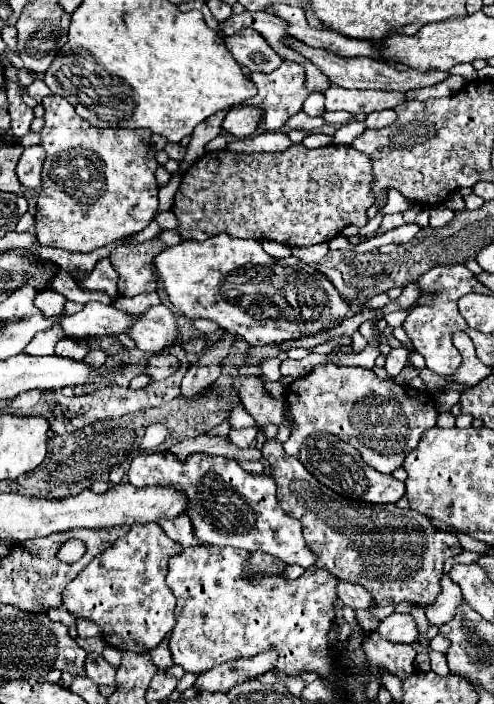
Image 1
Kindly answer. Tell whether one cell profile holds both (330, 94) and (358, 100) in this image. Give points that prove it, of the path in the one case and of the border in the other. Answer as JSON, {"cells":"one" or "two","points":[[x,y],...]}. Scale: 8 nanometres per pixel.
{"cells":"one","points":[[345,95]]}

